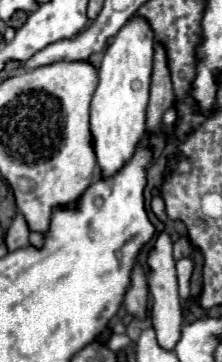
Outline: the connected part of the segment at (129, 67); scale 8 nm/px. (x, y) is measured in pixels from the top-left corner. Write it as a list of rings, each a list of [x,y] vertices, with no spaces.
[[[140,16],[128,20],[106,48],[98,70],[100,84],[90,106],[90,134],[92,148],[102,178],[112,178],[134,156],[136,146],[146,132],[146,106],[150,92],[154,56],[154,34],[148,22]]]

